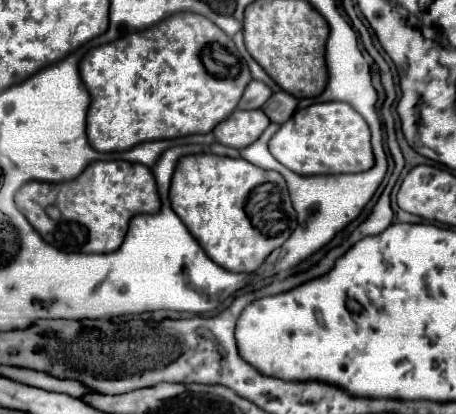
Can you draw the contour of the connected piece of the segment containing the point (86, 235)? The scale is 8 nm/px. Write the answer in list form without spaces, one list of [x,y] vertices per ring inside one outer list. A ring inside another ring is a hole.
[[[94,161],[76,179],[66,183],[42,183],[30,181],[16,193],[16,207],[28,219],[28,223],[42,235],[42,239],[60,251],[74,253],[110,253],[116,251],[128,231],[128,221],[138,213],[156,213],[160,209],[160,199],[156,193],[156,181],[150,167],[130,161]],[[48,207],[60,211],[58,219],[48,215]]]

